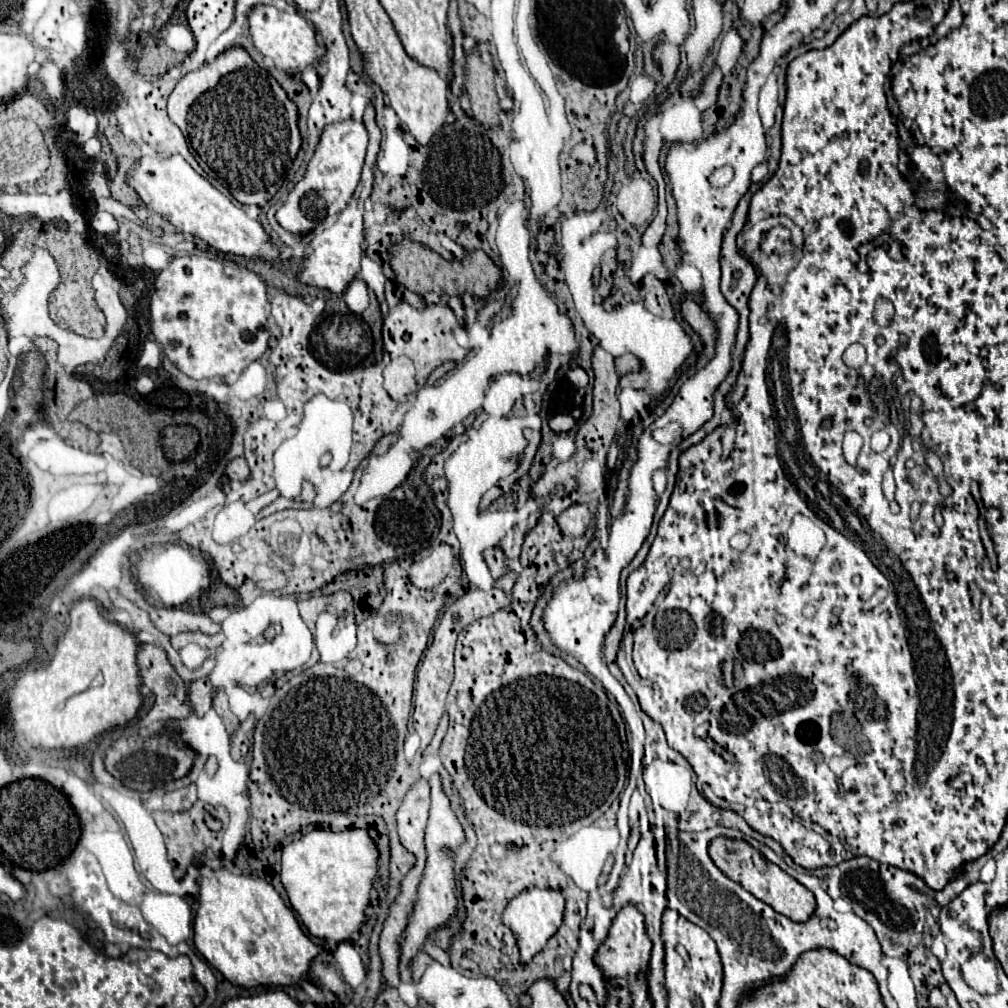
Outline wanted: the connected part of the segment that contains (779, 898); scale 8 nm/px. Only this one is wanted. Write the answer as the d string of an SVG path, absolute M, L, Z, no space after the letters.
M718 837L710 843L708 849L712 861L720 867L722 873L726 873L732 881L740 883L746 891L750 891L756 899L764 901L766 905L770 905L774 911L786 915L788 919L796 921L796 923L806 923L814 911L816 911L816 899L814 895L800 885L794 877L790 877L788 873L784 873L778 865L766 861L752 845L748 845L746 841L734 841L734 839L726 839L726 837Z

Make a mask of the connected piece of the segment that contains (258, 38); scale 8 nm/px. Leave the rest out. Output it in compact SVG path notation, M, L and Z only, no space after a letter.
M256 5L248 21L250 21L250 35L252 35L256 49L264 57L272 59L272 63L278 69L300 73L306 67L314 67L326 53L326 47L318 41L318 33L314 25L308 19L304 19L300 13L286 13L270 5Z

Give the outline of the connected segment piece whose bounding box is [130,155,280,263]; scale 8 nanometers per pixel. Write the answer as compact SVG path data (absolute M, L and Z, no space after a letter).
M180 155L164 161L142 157L138 169L130 177L130 185L148 209L168 217L168 221L184 233L200 237L210 247L248 259L262 259L280 263L280 247L270 241L258 219L250 219L228 197L214 189L202 175L198 175Z

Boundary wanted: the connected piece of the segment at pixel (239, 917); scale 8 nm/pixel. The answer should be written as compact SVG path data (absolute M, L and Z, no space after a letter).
M206 869L200 883L198 903L200 907L194 919L194 945L210 965L214 965L230 983L238 987L296 987L300 979L308 977L314 957L322 953L322 947L310 941L310 937L298 925L294 913L264 879L234 875L228 869Z

